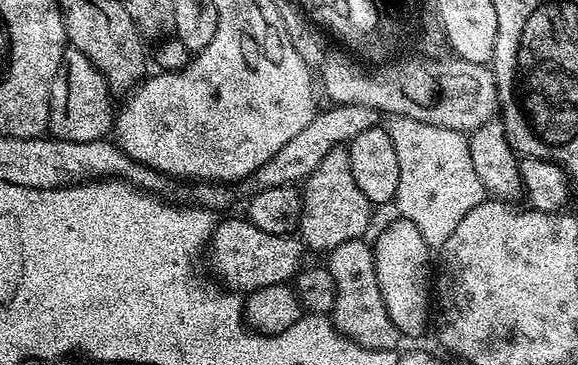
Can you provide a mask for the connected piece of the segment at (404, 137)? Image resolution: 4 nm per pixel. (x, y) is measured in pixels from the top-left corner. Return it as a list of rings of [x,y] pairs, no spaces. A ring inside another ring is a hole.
[[[407,116],[389,122],[388,131],[394,139],[396,158],[400,161],[400,186],[393,198],[393,203],[398,204],[397,215],[412,222],[412,226],[420,230],[420,238],[424,238],[431,249],[441,249],[448,234],[456,230],[460,218],[484,199],[480,177],[472,167],[469,139],[456,130],[432,126]]]

